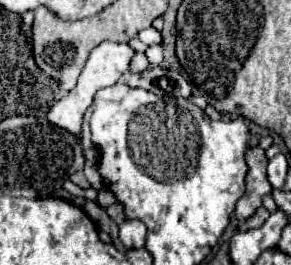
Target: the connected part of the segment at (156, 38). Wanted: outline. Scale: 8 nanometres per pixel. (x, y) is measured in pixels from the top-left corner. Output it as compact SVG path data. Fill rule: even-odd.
M149 27L149 29L139 31L139 39L141 39L145 45L157 45L157 43L161 43L161 33L159 33L157 29Z

